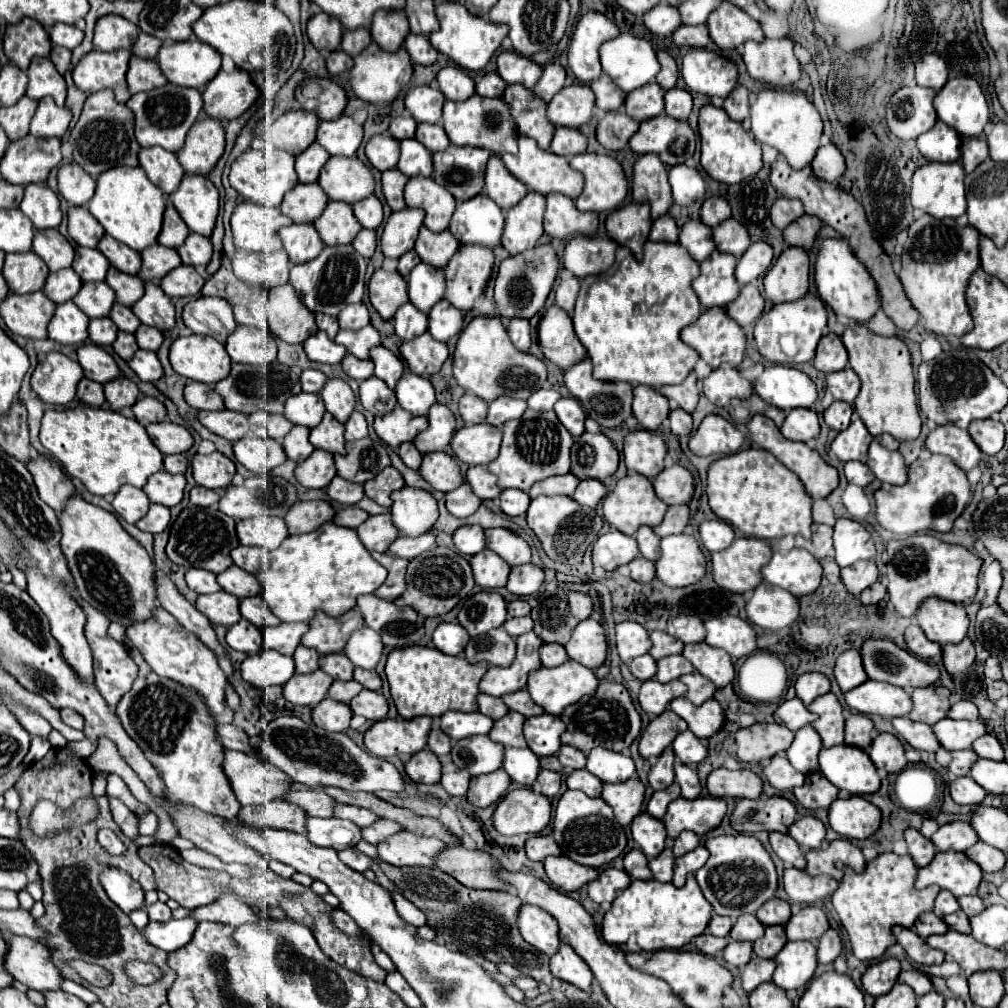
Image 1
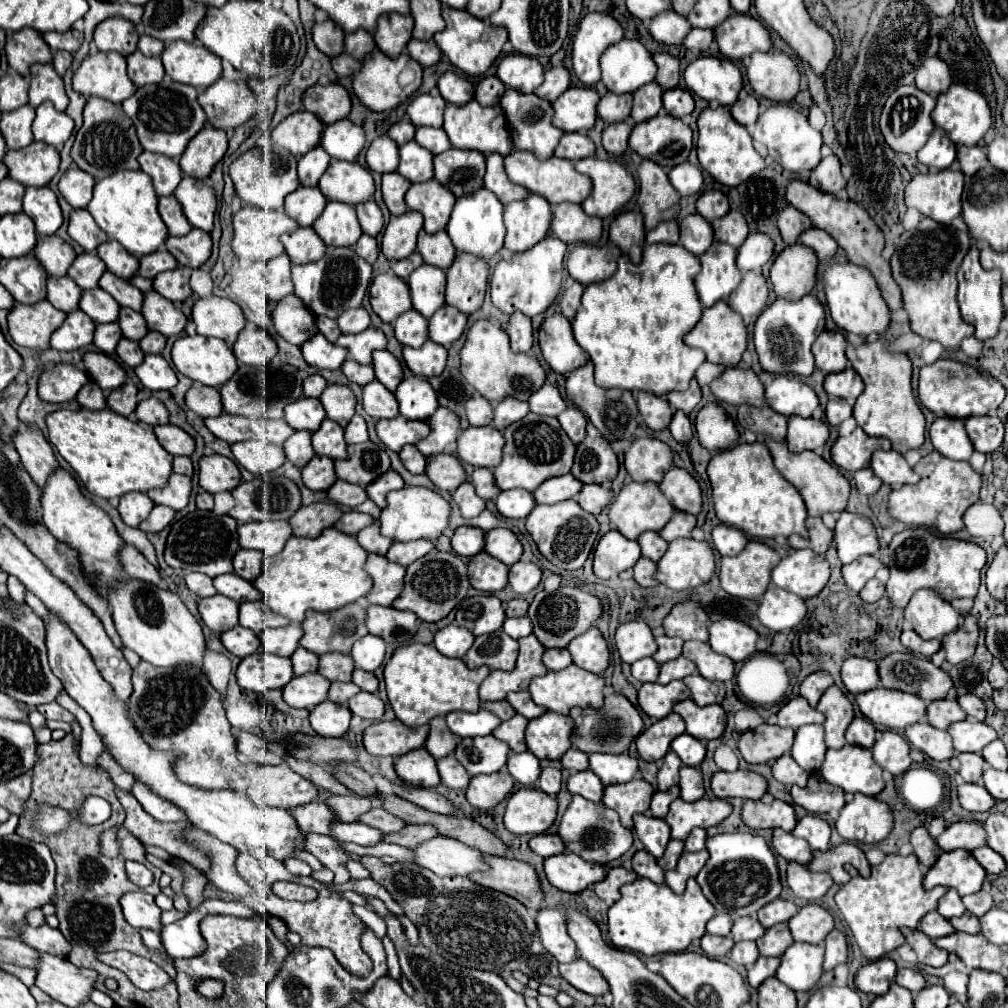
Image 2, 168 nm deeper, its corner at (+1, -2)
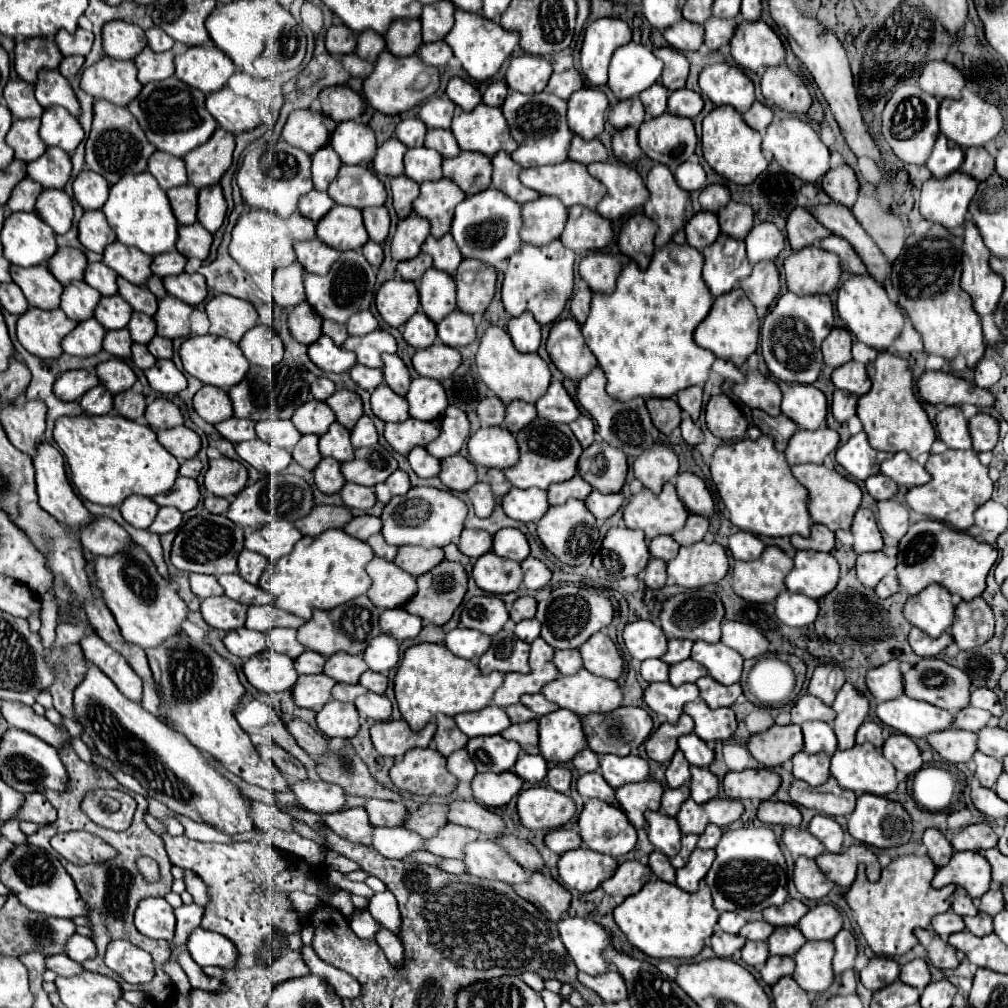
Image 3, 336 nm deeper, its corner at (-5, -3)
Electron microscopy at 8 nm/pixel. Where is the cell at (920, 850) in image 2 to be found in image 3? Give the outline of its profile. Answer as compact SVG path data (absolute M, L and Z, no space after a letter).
M926 829L924 837L922 837L922 843L926 845L928 857L934 861L936 867L944 867L954 853L950 841L938 829Z

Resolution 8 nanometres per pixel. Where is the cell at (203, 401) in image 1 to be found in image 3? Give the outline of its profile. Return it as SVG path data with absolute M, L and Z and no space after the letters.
M204 385L194 395L194 411L208 423L216 425L228 417L232 417L232 403L228 399L228 393L220 387Z

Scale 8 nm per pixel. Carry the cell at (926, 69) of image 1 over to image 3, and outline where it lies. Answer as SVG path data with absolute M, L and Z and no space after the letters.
M930 61L924 67L918 83L920 83L922 91L926 91L942 101L946 97L948 99L960 97L960 91L966 81L954 65L950 65L946 61Z

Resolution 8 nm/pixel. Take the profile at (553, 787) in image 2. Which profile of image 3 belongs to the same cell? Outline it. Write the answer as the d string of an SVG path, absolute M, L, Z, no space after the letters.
M552 767L548 771L548 785L560 793L566 793L572 781L572 773L566 767Z

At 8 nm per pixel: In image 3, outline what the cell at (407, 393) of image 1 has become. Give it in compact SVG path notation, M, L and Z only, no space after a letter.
M416 377L406 393L406 401L410 403L410 417L418 421L434 421L448 407L446 393L438 381Z

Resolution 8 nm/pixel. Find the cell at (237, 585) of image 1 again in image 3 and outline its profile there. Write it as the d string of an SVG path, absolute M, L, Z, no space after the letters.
M238 573L234 575L220 575L218 583L224 587L224 593L244 605L268 605L272 603L272 595L264 589L260 589L258 585L252 585L248 581L244 581Z

